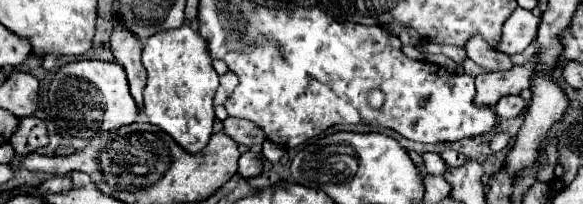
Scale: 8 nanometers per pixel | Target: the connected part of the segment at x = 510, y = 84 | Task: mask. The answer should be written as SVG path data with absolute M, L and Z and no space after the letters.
M532 58L524 66L514 66L512 70L506 72L486 72L476 76L474 106L492 108L502 96L520 94L524 88L530 88L534 66L536 58Z

